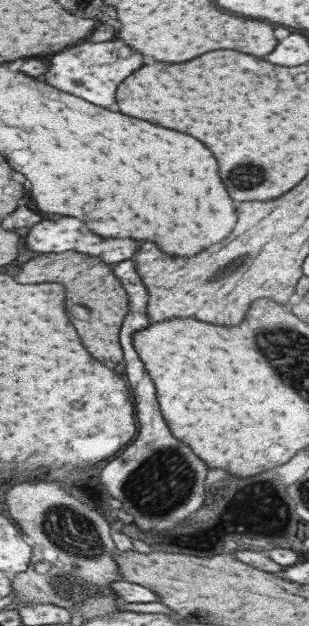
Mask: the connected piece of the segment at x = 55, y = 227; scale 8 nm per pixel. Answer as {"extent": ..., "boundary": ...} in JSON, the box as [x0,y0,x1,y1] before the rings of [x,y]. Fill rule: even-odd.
{"extent":[23,216,137,265],"boundary":[[[69,216],[57,218],[57,222],[55,220],[43,220],[43,222],[33,224],[29,228],[29,232],[25,234],[23,244],[27,246],[27,250],[33,250],[33,252],[57,252],[59,254],[59,252],[75,250],[75,252],[83,252],[87,256],[99,256],[103,262],[110,265],[111,262],[121,262],[121,260],[131,258],[135,248],[137,248],[133,240],[107,240],[107,238],[95,236],[85,226],[81,226],[79,220],[69,218]]]}

